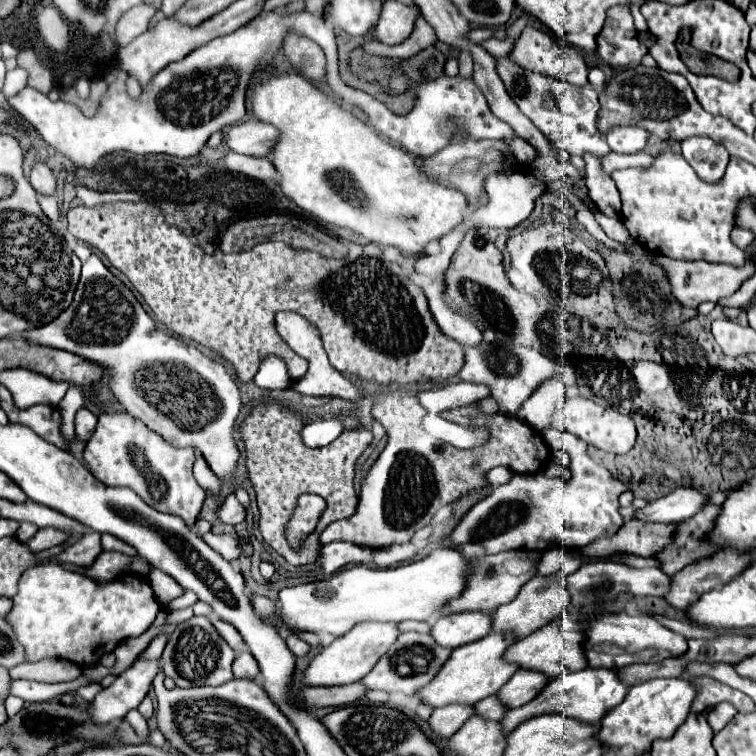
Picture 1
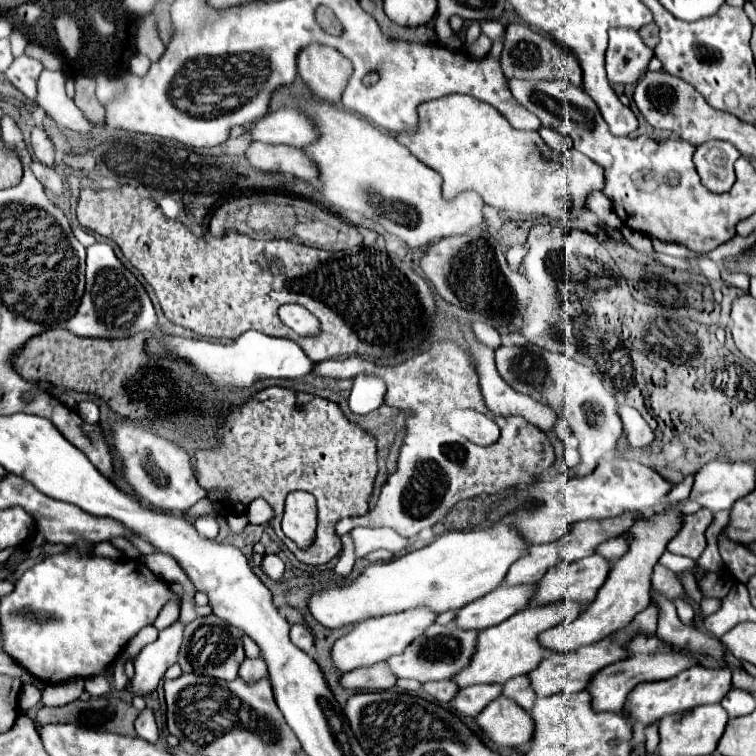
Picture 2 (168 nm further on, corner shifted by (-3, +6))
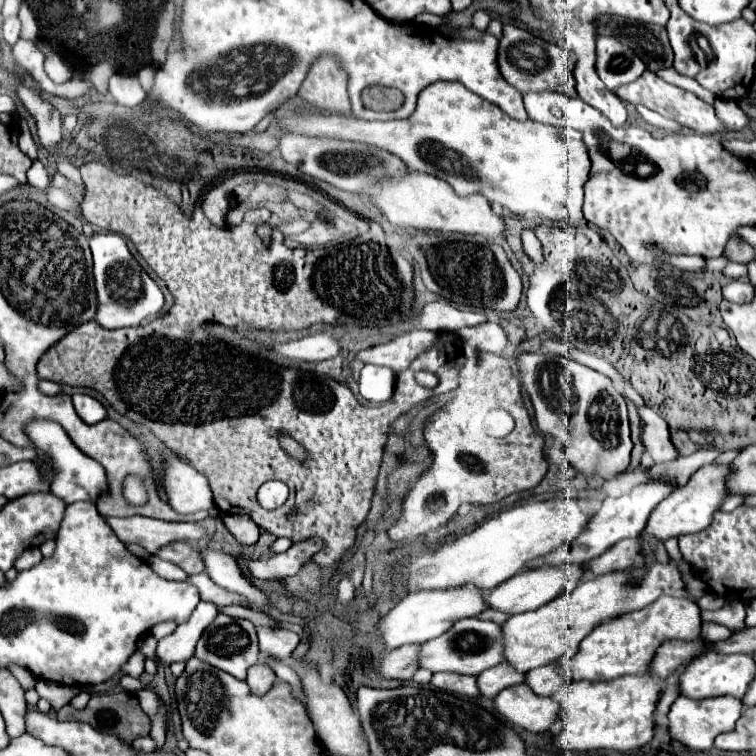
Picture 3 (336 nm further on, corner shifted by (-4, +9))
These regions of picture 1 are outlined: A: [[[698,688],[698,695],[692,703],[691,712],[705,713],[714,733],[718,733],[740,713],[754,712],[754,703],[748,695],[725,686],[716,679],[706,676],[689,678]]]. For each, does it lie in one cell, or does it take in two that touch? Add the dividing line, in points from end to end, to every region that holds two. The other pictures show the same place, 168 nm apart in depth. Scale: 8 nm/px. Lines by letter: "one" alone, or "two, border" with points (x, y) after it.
A: two, border (738, 711), (731, 703), (722, 701), (715, 704), (705, 713)

